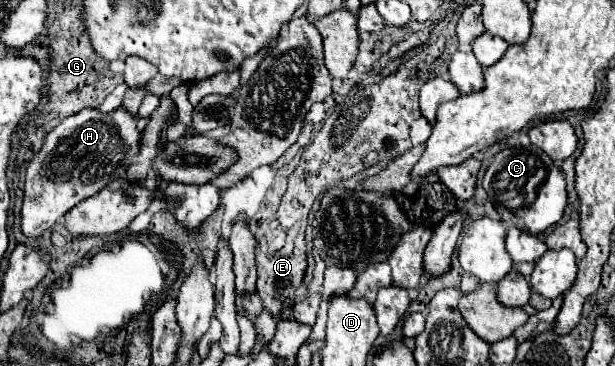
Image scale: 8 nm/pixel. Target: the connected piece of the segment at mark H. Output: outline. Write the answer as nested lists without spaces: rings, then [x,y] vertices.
[[[86,108],[64,118],[46,136],[42,150],[28,164],[20,224],[22,232],[26,236],[40,236],[78,202],[100,192],[112,180],[126,176],[128,164],[132,164],[140,152],[140,138],[138,114],[128,114],[124,108],[108,114],[98,108]]]

